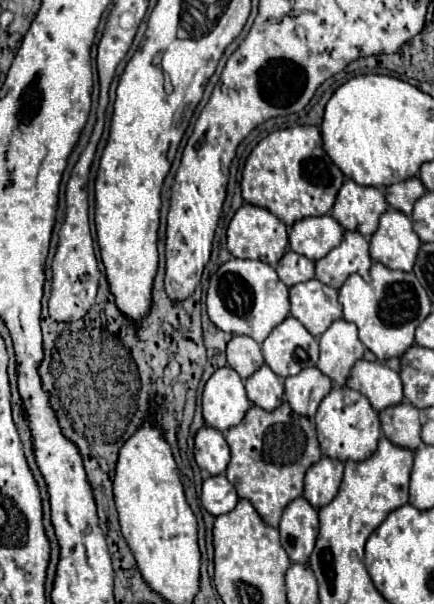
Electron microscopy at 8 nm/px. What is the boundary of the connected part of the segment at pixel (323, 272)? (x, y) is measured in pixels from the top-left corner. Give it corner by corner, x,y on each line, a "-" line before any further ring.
344,232
342,242
316,262
316,278
332,288
340,288
350,274
368,276
372,266
368,238
360,232

